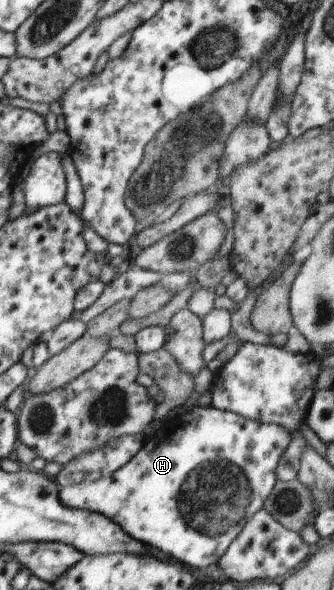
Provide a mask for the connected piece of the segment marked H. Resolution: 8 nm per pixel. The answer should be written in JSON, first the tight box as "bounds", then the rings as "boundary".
{"bounds":[59,406,293,570],"boundary":[[[195,406],[193,409],[186,410],[173,419],[164,420],[156,432],[146,436],[146,441],[140,451],[138,451],[138,454],[134,455],[129,463],[126,463],[120,470],[114,472],[113,475],[102,477],[96,482],[81,482],[72,486],[60,487],[59,499],[67,507],[100,513],[108,517],[113,523],[116,523],[127,535],[136,539],[140,544],[152,545],[152,547],[156,547],[162,553],[170,555],[174,560],[186,566],[202,570],[212,564],[216,564],[220,560],[220,557],[225,555],[232,541],[240,534],[240,530],[244,528],[247,519],[252,518],[259,510],[263,509],[264,503],[278,481],[277,466],[292,441],[293,434],[286,427],[274,424],[273,422],[264,424],[255,420],[242,418],[240,415],[235,415],[227,410],[218,410],[213,406]]]}

